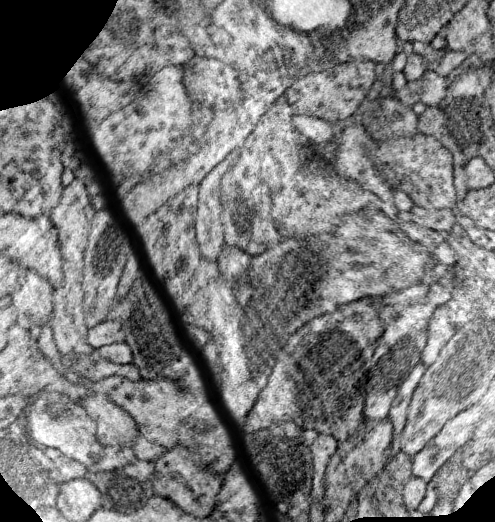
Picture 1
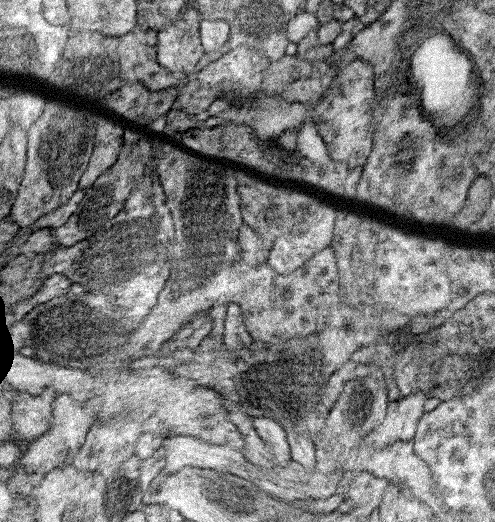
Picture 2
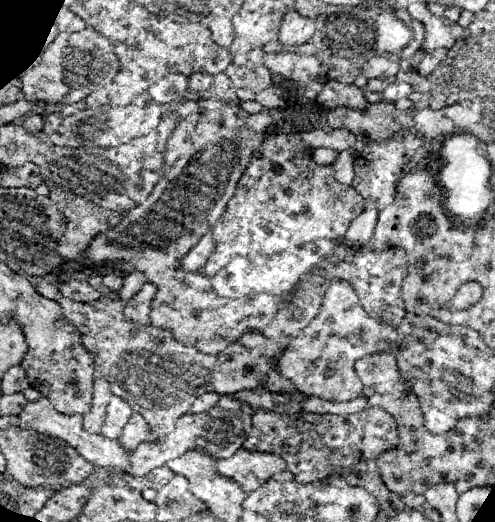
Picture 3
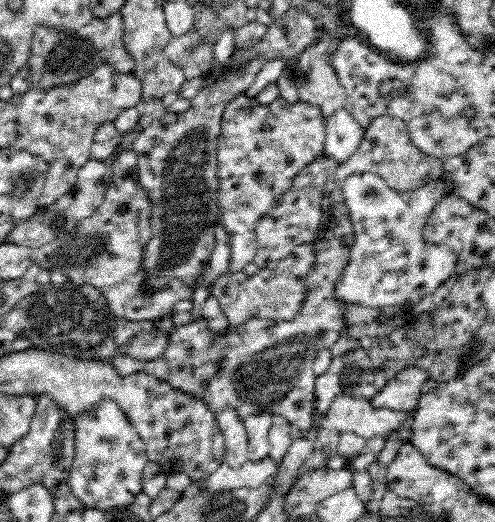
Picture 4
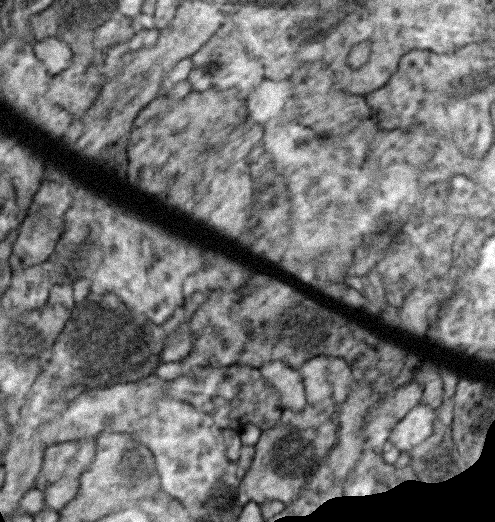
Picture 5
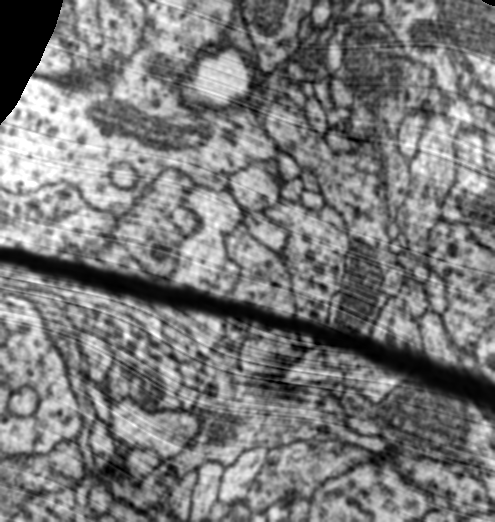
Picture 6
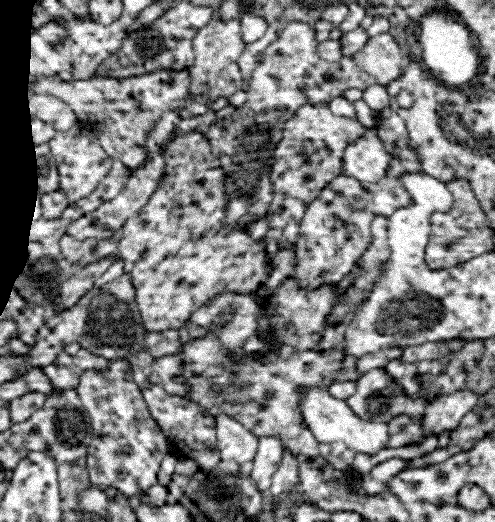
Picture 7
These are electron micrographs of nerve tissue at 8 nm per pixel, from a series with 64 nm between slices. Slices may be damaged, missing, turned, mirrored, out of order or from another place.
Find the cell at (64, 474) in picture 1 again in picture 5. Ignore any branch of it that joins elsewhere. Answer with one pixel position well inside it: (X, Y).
(269, 510)

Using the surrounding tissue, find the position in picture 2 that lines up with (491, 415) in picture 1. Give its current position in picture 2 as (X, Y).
(8, 119)

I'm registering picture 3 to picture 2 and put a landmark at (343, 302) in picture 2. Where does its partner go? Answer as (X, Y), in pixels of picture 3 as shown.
(258, 349)

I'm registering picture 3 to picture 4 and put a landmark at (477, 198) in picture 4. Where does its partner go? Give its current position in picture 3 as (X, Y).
(414, 369)

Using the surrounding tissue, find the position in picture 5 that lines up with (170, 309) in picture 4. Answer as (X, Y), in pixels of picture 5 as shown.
(181, 296)

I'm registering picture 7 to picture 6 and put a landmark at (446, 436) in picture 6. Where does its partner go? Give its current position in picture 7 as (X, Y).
(93, 332)

